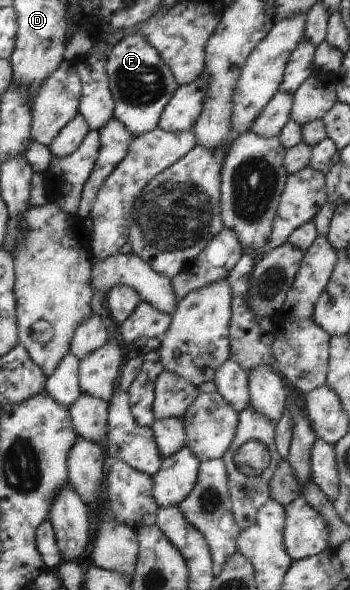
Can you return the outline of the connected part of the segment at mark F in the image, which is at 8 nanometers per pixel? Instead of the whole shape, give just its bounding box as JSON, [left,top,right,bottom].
[106,33,178,137]

